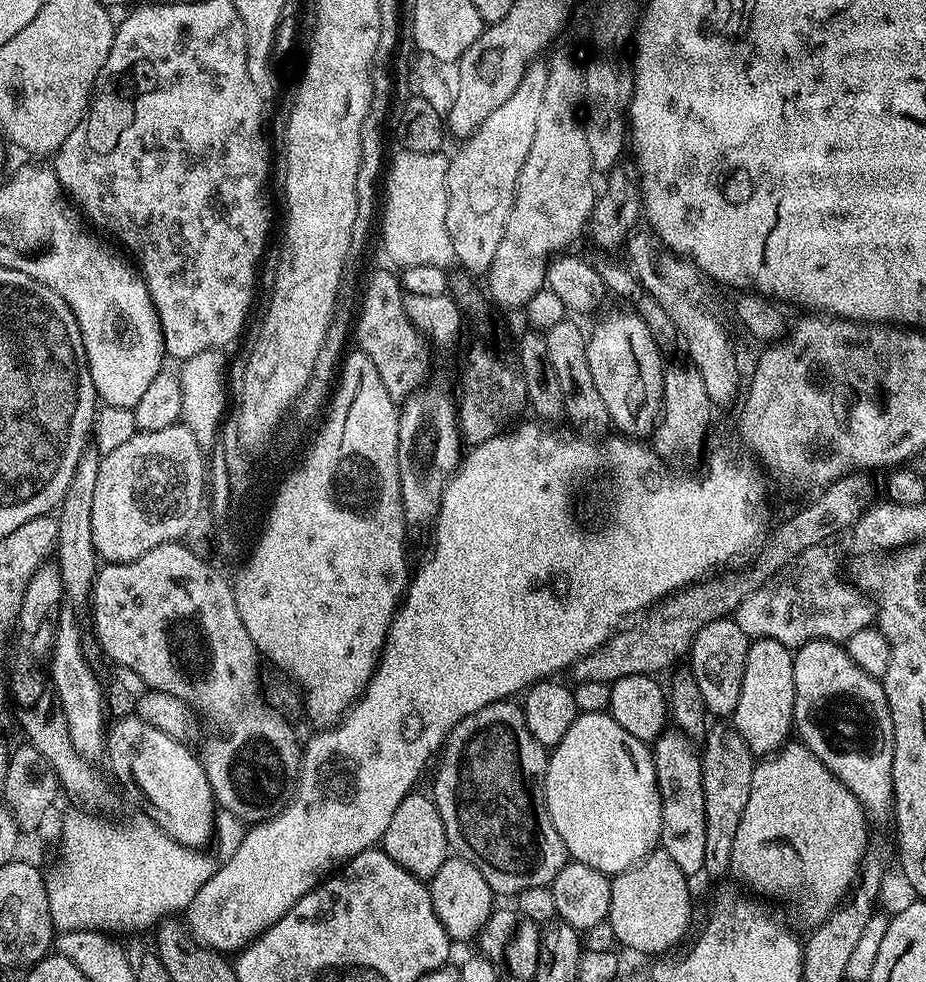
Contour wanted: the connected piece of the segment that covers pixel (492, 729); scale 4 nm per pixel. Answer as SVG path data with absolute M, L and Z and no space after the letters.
M506 699L487 704L454 726L439 753L440 765L436 768L436 781L430 795L438 806L438 814L442 814L449 849L459 859L473 864L493 893L515 897L522 890L530 890L530 886L549 887L570 857L558 830L554 830L544 801L549 749L543 748L538 738L530 734L523 707L512 703L516 702Z

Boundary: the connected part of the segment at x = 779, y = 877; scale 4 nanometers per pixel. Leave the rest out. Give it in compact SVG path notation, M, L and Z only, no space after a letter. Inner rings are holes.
M785 743L783 748L756 765L750 782L750 799L746 802L738 835L734 837L731 871L737 872L741 882L753 888L757 897L781 896L784 900L793 900L797 910L809 920L809 925L815 926L852 891L870 844L867 823L864 807L858 798L854 798L843 782L818 762L805 744Z

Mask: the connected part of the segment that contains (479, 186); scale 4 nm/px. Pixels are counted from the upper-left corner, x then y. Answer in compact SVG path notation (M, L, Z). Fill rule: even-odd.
M534 62L526 70L522 82L518 82L518 90L478 126L478 130L459 145L460 149L449 159L449 170L446 174L446 230L449 231L450 242L453 243L455 261L461 264L463 271L487 273L489 266L497 253L498 242L506 229L506 220L510 218L512 203L516 201L516 183L522 170L522 162L526 162L526 154L530 154L530 146L534 142L534 125L538 122L538 113L542 106L542 98L546 94L546 78L548 65L544 62Z

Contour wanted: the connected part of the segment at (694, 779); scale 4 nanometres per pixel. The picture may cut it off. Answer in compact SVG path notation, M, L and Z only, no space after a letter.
M672 726L651 745L656 785L662 802L662 830L659 847L682 870L682 874L695 878L704 872L706 862L706 798L702 790L701 753L693 737Z

